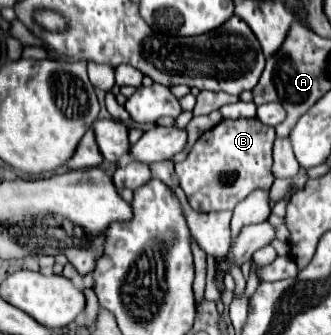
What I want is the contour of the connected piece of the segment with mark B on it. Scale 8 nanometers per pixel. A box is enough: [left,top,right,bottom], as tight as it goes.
[176,119,274,211]

